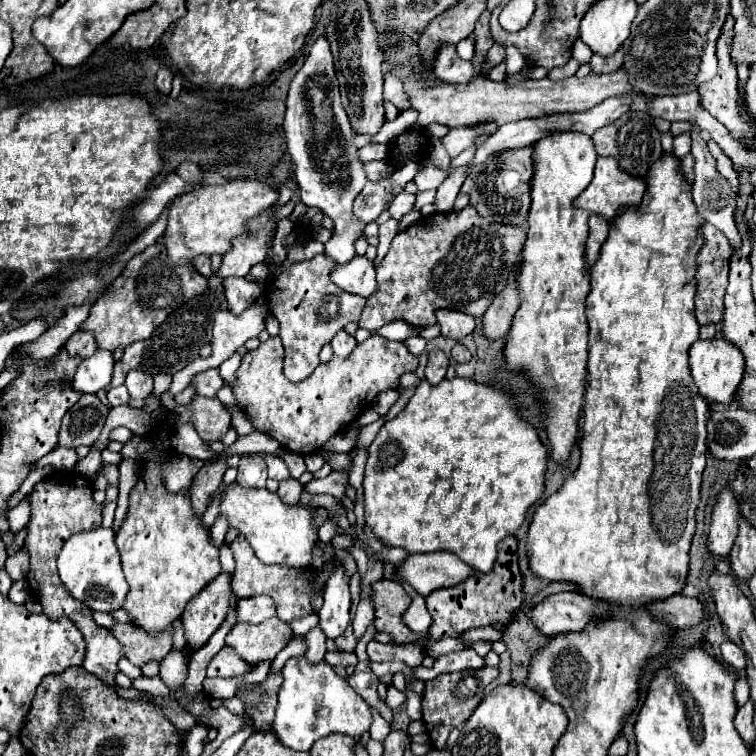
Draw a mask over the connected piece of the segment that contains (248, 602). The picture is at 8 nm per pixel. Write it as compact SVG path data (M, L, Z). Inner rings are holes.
M266 595L238 599L236 603L236 623L262 623L276 615L274 603Z

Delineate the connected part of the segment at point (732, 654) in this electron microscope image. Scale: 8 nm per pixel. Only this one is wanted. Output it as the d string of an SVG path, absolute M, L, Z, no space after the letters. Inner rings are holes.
M724 641L722 643L722 657L724 657L724 661L728 665L732 665L738 671L746 667L746 655L744 655L744 651L738 645L734 645L732 641Z

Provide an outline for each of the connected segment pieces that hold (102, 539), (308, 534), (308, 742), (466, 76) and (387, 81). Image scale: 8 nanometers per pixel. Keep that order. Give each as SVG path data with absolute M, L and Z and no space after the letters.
M98 527L92 531L82 531L72 535L60 551L58 573L68 593L74 599L82 601L86 607L90 607L92 611L110 613L110 611L122 609L122 603L128 597L128 583L122 573L112 529Z
M240 485L226 491L220 503L220 513L250 541L262 563L286 567L308 567L312 563L318 543L318 525L314 523L316 511L320 511L320 507L306 507L302 503L286 505L278 493L270 493L268 489L246 489Z
M304 657L286 661L276 719L272 723L272 733L284 747L296 751L310 751L314 741L330 733L344 733L352 739L360 739L370 729L370 725L370 705L348 685L348 681L338 677L328 663L310 665Z
M444 45L436 51L436 63L432 63L432 73L448 83L470 83L474 73L472 61L462 61L456 55L454 45Z
M396 67L394 71L384 75L384 99L394 103L398 111L406 111L410 107L408 97L402 89L402 77L410 75L412 71L408 67Z

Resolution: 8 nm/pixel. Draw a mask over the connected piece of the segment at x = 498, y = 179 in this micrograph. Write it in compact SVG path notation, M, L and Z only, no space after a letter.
M532 147L512 149L492 155L486 163L474 167L466 177L460 193L470 197L470 205L492 223L522 225L530 209L530 177L532 177Z

